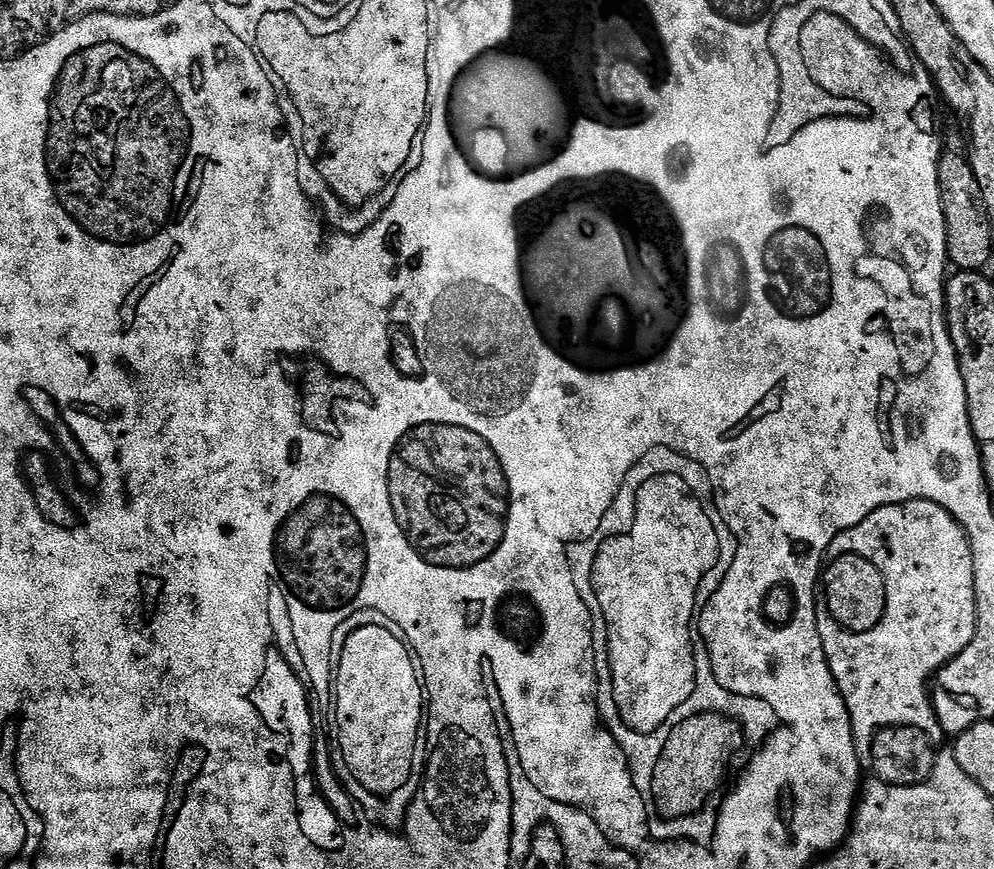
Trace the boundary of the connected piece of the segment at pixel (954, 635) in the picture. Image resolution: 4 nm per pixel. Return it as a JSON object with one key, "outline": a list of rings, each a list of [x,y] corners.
{"outline":[[[911,500],[882,506],[858,526],[838,534],[827,552],[860,552],[870,556],[884,574],[882,628],[880,630],[826,630],[826,616],[816,614],[818,630],[830,670],[848,707],[856,752],[868,758],[876,735],[888,727],[917,727],[933,742],[945,739],[932,708],[930,681],[976,637],[976,575],[974,554],[959,519],[929,500]]]}

